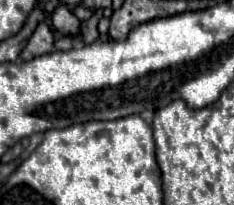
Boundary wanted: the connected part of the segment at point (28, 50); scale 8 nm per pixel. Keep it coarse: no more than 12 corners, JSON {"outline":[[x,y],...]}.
{"outline":[[40,22],[20,58],[32,60],[54,48],[54,34]]}

